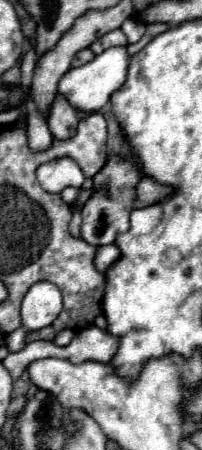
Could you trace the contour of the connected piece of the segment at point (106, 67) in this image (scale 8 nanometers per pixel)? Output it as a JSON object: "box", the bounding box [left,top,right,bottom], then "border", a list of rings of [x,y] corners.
{"box":[58,47,128,113],"border":[[[110,47],[108,51],[104,51],[102,55],[96,55],[90,63],[82,65],[82,67],[74,67],[70,69],[60,81],[58,81],[58,93],[64,95],[64,99],[78,111],[86,111],[86,113],[94,113],[98,109],[102,109],[108,101],[110,95],[120,89],[124,85],[126,79],[126,69],[128,69],[128,53],[126,47]]]}

